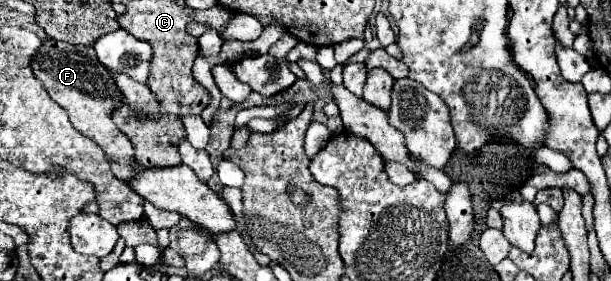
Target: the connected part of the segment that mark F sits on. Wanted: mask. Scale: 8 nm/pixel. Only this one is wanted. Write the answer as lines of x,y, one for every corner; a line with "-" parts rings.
46,38
36,56
32,58
32,72
36,74
36,78
40,78
50,98
66,110
72,126
84,136
92,138
104,150
112,174
122,180
132,178
134,170
138,168
134,160
134,148
110,118
112,108
122,104
122,94
116,88
110,72
96,60
94,48
52,42
50,38

